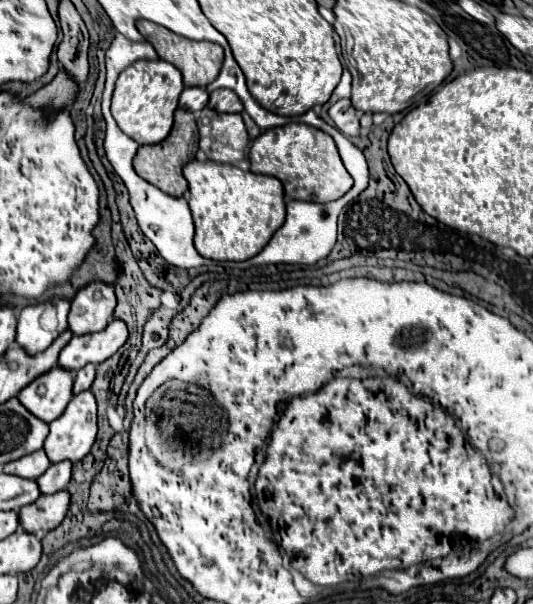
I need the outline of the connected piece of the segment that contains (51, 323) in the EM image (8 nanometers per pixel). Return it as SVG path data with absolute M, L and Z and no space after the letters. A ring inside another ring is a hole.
M66 299L38 303L22 309L16 325L16 343L28 351L28 355L36 355L48 349L48 345L52 345L52 341L68 329L68 309L70 303Z

